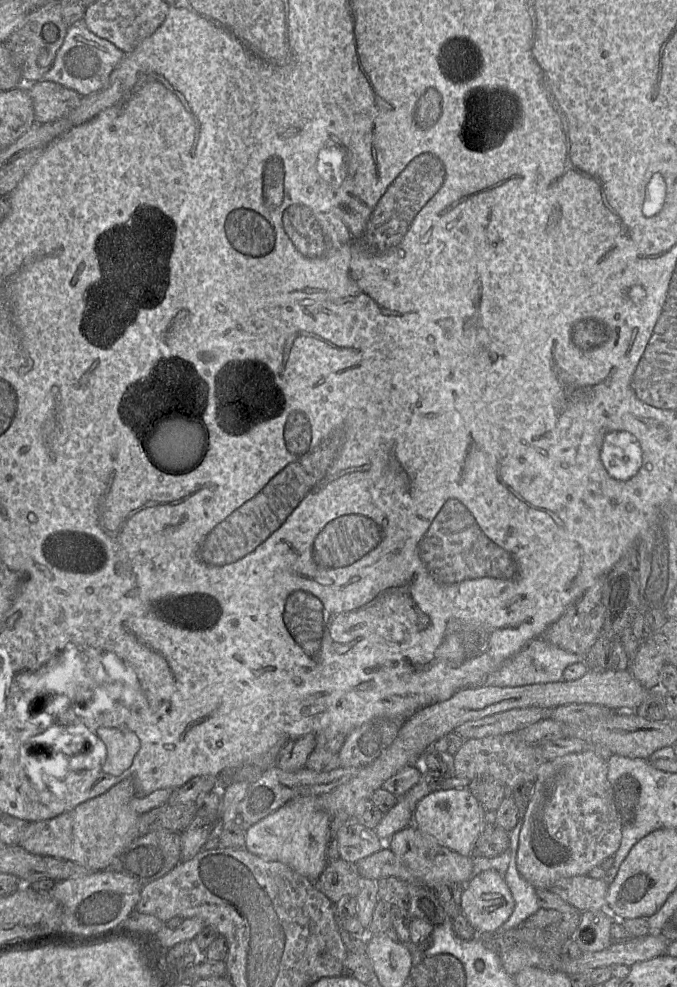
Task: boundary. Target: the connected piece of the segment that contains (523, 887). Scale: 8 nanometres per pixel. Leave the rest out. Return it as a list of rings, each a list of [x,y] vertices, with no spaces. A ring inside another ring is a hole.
[[[519,819],[516,826],[509,831],[511,853],[508,868],[504,874],[505,882],[515,901],[515,907],[508,920],[495,932],[505,932],[516,927],[540,908],[536,889],[521,876],[517,869],[517,850],[522,824]]]

